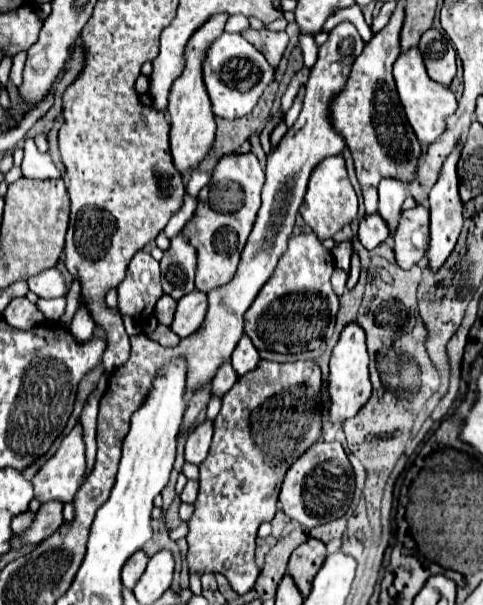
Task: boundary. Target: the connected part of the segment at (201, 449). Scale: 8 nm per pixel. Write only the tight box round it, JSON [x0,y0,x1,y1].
[185,419,213,465]

